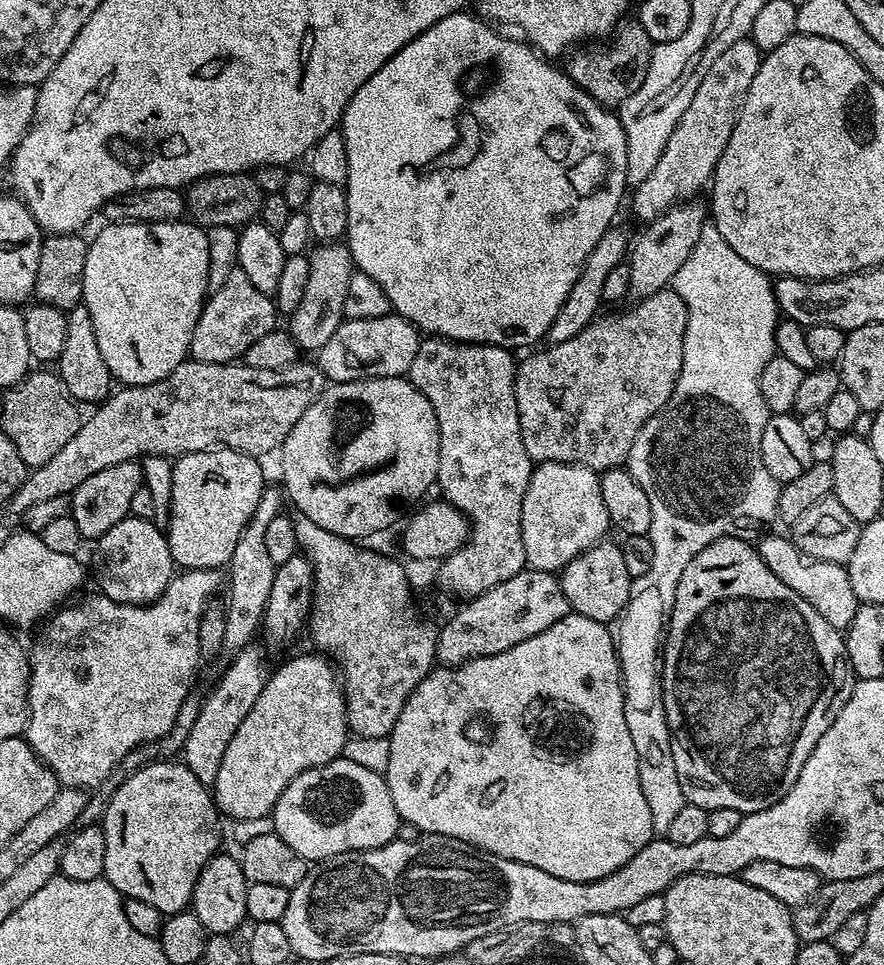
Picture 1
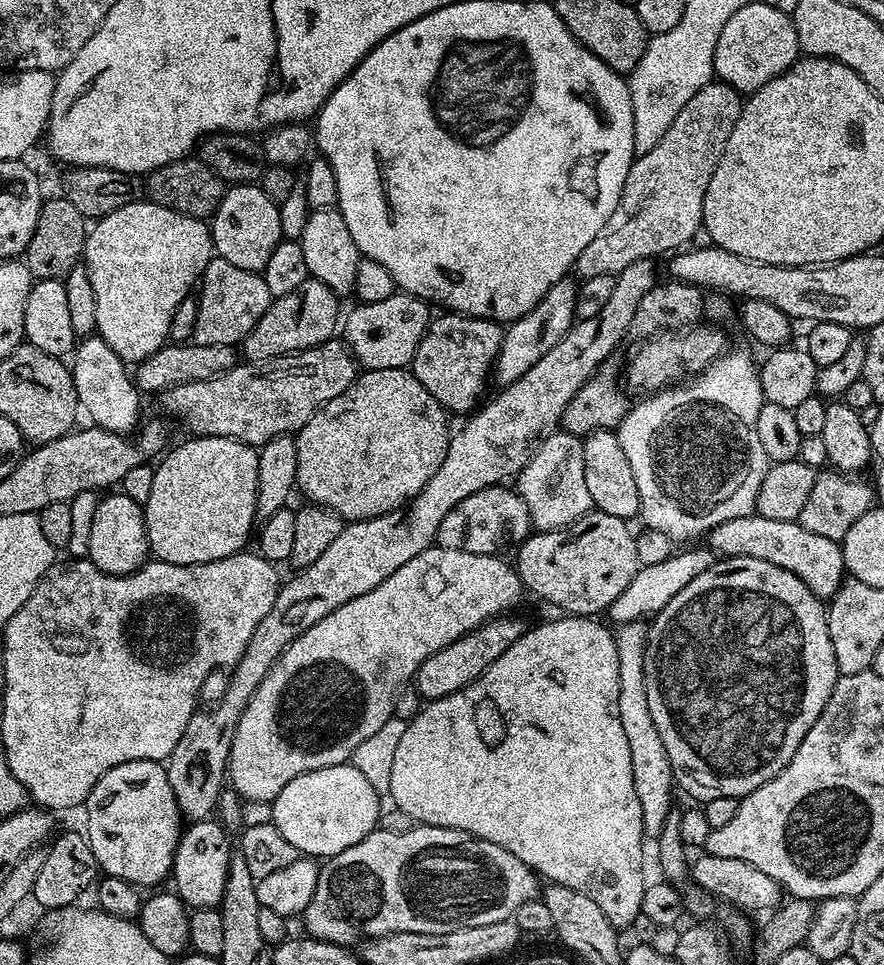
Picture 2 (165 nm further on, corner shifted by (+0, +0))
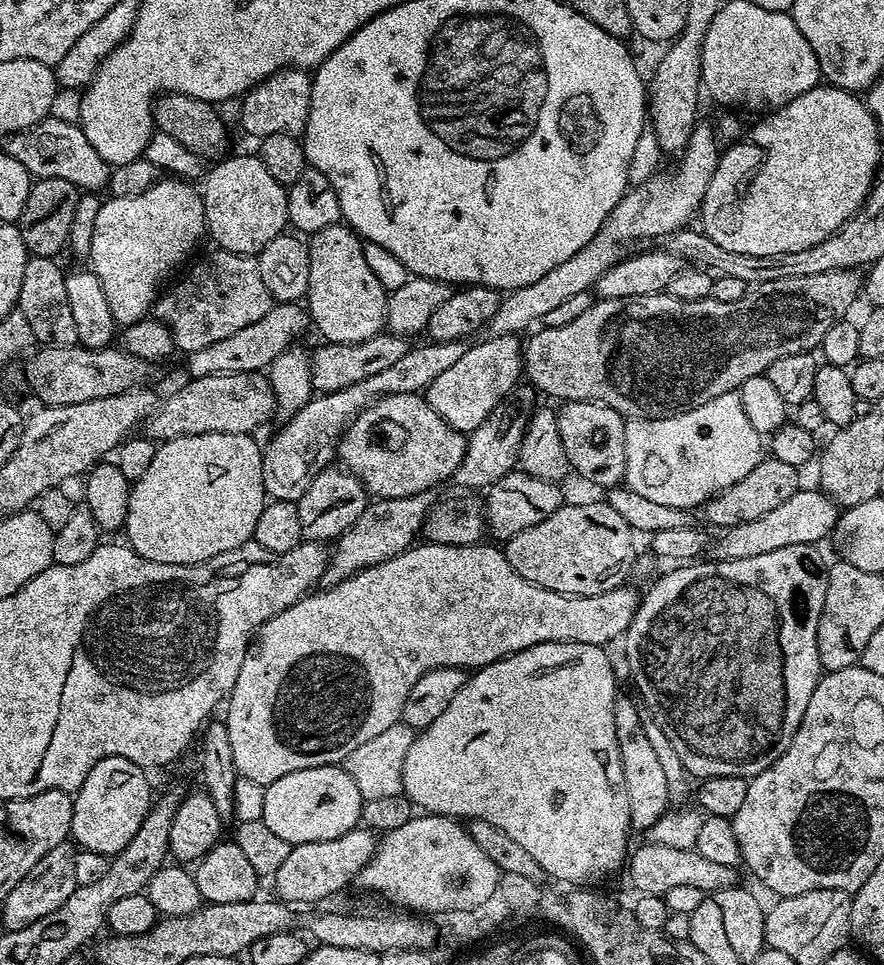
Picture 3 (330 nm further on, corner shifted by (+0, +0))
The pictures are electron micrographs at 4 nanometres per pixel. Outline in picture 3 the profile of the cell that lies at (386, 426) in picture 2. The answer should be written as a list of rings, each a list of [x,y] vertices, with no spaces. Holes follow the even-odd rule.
[[[390,394],[389,396],[384,396],[381,400],[374,401],[368,408],[361,408],[358,415],[352,419],[351,424],[348,425],[347,430],[344,431],[343,436],[341,436],[338,441],[338,460],[347,471],[359,478],[361,484],[364,486],[365,492],[382,500],[397,500],[398,498],[406,498],[407,496],[418,494],[419,492],[426,492],[435,489],[434,486],[439,482],[439,480],[451,481],[453,477],[455,477],[458,466],[462,462],[462,458],[466,454],[467,445],[468,441],[465,433],[459,432],[457,428],[449,426],[448,423],[446,423],[444,419],[428,405],[428,401],[423,395]]]

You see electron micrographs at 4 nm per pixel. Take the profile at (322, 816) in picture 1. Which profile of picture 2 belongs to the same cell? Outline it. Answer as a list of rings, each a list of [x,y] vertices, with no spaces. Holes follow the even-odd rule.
[[[351,762],[335,764],[286,782],[272,801],[272,823],[305,857],[337,856],[377,831],[382,811],[380,800],[381,793],[366,782],[359,770],[354,770]]]

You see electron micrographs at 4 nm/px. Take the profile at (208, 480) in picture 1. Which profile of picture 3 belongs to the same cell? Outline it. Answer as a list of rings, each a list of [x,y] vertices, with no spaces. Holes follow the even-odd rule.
[[[247,432],[242,434],[190,434],[182,438],[163,441],[157,447],[154,454],[154,462],[146,469],[146,474],[138,478],[132,484],[130,502],[126,510],[126,522],[122,529],[123,535],[126,534],[126,543],[129,548],[135,550],[142,558],[150,558],[150,562],[162,562],[163,564],[201,564],[218,554],[226,554],[226,550],[234,550],[238,546],[249,543],[254,534],[254,526],[258,526],[258,514],[262,514],[266,503],[266,493],[262,482],[262,458],[264,453],[261,445],[252,441],[253,437]]]

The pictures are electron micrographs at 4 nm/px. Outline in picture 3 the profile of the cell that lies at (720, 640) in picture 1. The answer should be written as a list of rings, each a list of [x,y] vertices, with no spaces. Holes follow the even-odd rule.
[[[803,544],[802,546],[782,546],[782,550],[770,550],[770,554],[757,554],[754,558],[721,560],[719,562],[688,562],[683,566],[673,567],[673,572],[660,576],[648,588],[648,593],[639,597],[636,613],[627,632],[622,637],[624,656],[628,659],[628,672],[640,691],[639,699],[644,699],[643,707],[648,707],[647,715],[662,726],[666,738],[670,738],[682,766],[686,766],[689,777],[705,780],[723,776],[743,776],[751,778],[762,774],[790,746],[802,714],[806,714],[806,705],[810,703],[810,694],[818,686],[822,675],[818,658],[818,618],[822,618],[822,606],[826,602],[826,582],[828,568],[820,557],[819,547]]]

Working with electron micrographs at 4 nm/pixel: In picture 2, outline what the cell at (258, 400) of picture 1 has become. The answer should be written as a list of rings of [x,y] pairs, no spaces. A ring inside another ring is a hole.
[[[333,338],[325,344],[263,362],[240,362],[213,380],[186,382],[159,393],[167,415],[185,416],[189,433],[229,436],[263,446],[275,436],[295,433],[326,402],[338,398],[356,381],[358,365],[347,343]]]

